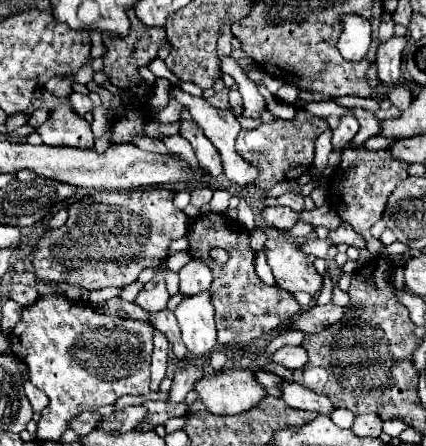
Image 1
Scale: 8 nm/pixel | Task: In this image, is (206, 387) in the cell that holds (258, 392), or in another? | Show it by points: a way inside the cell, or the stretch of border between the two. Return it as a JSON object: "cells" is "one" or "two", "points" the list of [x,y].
{"cells":"one","points":[[256,392]]}

